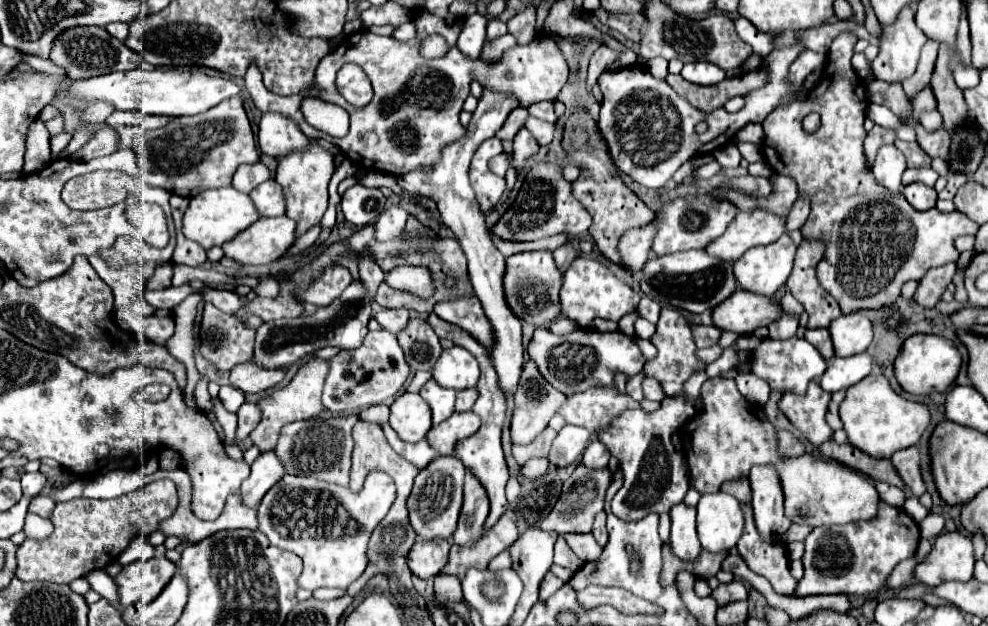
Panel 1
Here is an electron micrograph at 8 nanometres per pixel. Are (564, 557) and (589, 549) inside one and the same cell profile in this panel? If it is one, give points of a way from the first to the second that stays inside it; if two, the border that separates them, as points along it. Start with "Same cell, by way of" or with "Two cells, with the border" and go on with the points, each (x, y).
Two cells, with the border (565, 537), (566, 542), (570, 544), (570, 548), (572, 548), (572, 550), (582, 560), (585, 561)

